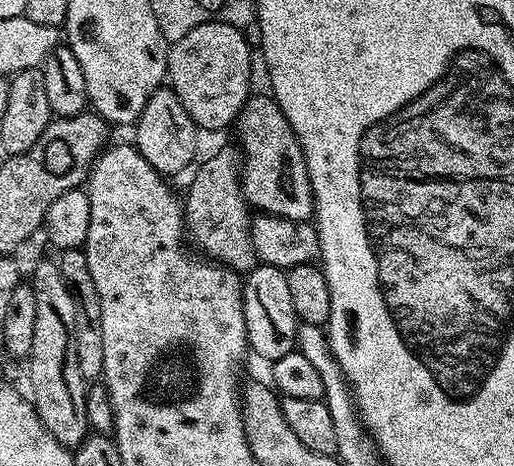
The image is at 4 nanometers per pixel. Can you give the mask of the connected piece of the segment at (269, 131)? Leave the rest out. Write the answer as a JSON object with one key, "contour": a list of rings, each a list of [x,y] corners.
{"contour":[[[249,94],[234,124],[234,131],[240,134],[240,188],[249,204],[257,212],[286,217],[295,223],[311,220],[316,206],[306,157],[294,129],[290,129],[290,121],[286,121],[271,94]]]}

